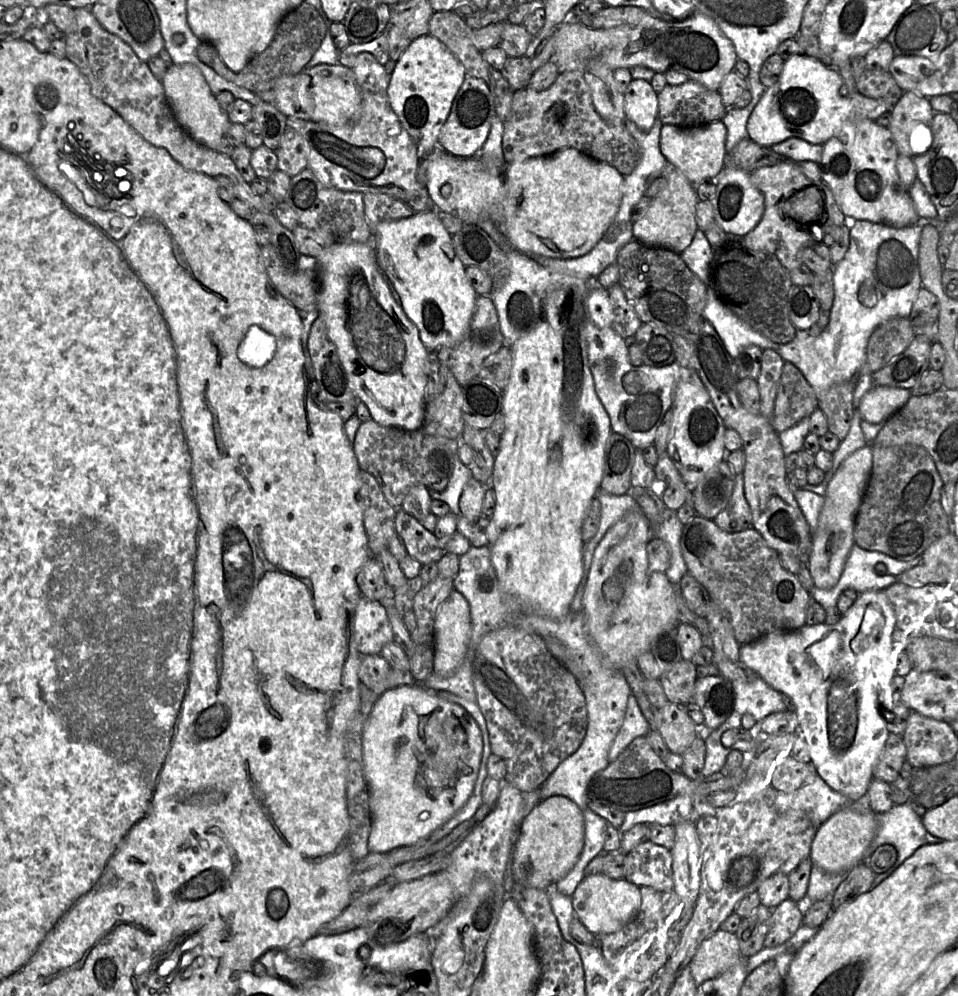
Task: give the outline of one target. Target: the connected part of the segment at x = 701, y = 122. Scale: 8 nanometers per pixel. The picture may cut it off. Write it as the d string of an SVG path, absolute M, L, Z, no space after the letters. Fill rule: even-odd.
M689 79L680 85L667 84L658 93L658 118L678 127L700 127L722 120L727 108L719 91Z

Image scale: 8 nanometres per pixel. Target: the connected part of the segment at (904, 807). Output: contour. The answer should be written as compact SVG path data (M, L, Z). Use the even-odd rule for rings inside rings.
M909 801L900 805L894 804L886 813L876 814L877 832L865 852L864 862L868 865L869 856L877 846L882 844L894 846L897 859L885 872L873 872L873 886L886 879L920 846L941 841L940 838L933 836L923 826L920 817L925 811L926 809L923 806Z

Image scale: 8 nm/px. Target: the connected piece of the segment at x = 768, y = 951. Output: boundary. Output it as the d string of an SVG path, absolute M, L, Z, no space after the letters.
M801 924L796 932L786 942L774 947L763 947L748 958L748 973L760 964L773 960L776 963L779 974L784 979L796 953L816 934L817 929L818 928Z

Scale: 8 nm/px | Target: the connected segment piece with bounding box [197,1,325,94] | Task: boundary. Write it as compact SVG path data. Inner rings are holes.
M302 2L297 8L284 16L278 25L276 34L261 53L255 55L244 69L234 72L229 69L221 59L217 50L208 42L199 40L197 57L205 65L212 68L224 79L259 94L272 90L276 81L282 76L295 75L305 69L319 50L325 36L325 23L317 10L307 3Z

